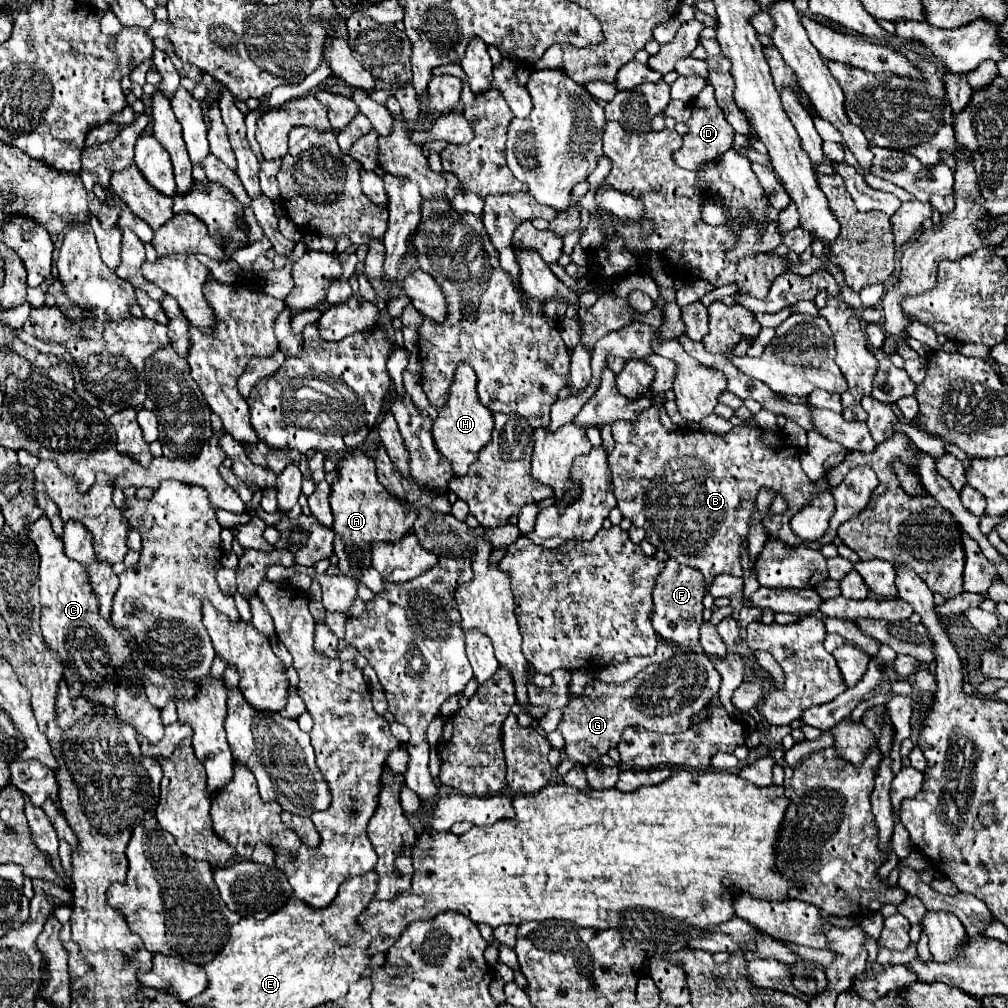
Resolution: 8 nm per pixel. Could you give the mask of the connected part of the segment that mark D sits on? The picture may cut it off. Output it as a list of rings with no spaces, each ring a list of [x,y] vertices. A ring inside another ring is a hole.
[[[706,85],[700,95],[696,99],[690,101],[690,109],[692,109],[692,115],[690,119],[686,121],[688,125],[688,133],[684,135],[684,145],[674,153],[674,161],[688,169],[688,171],[698,171],[700,167],[704,167],[706,163],[710,161],[718,161],[720,155],[724,155],[732,143],[734,143],[734,129],[732,125],[724,119],[722,115],[722,109],[718,107],[716,99],[714,99],[714,89],[710,85]]]

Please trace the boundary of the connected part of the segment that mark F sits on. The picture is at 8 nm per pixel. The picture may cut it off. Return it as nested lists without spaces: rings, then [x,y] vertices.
[[[668,559],[664,571],[658,575],[658,583],[654,589],[652,625],[654,625],[656,633],[662,639],[690,645],[696,649],[696,653],[702,653],[702,647],[698,643],[698,629],[702,625],[704,593],[706,593],[706,583],[704,583],[700,571],[694,571],[692,567],[686,567],[686,565],[676,563],[674,559]]]

